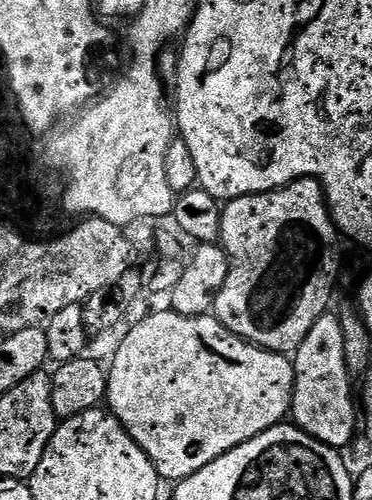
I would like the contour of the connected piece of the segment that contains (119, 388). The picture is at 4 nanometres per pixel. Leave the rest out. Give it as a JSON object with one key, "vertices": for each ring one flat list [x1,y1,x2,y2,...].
{"vertices":[[174,310,166,312,151,312,146,314,141,323,136,323,128,331,128,336,120,343,120,348,116,351,116,356,112,359,112,367,107,368,108,372,108,397,106,400,107,410,111,411,116,419,123,424,130,437,150,457,154,469,160,474,161,480,179,481,198,473,210,461,222,457,230,449,242,445,247,439,258,437,266,429,278,427,289,418,292,410,292,390,296,384,296,368,293,360,287,354,279,351,268,351,265,347,258,347,255,343,238,337,226,329,216,320,215,314,206,315,180,315]]}

